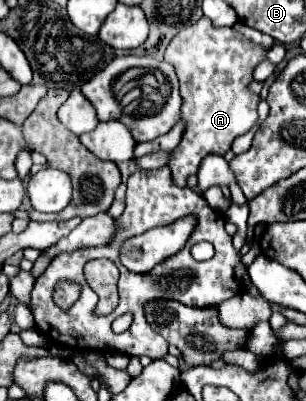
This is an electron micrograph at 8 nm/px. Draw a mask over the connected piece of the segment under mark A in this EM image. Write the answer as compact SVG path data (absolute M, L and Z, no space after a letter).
M202 17L198 23L194 23L192 27L180 31L168 45L164 61L168 61L170 65L174 65L176 75L180 79L180 95L184 99L182 105L182 119L186 121L186 131L182 135L180 145L172 151L172 167L178 167L178 187L186 187L186 177L198 171L200 161L204 159L204 155L208 153L218 153L224 155L232 141L246 133L258 119L256 113L256 105L260 101L258 95L248 91L248 83L252 81L252 71L254 67L264 61L266 57L266 49L256 47L248 41L244 41L234 29L230 27L214 27L210 23L210 19Z

